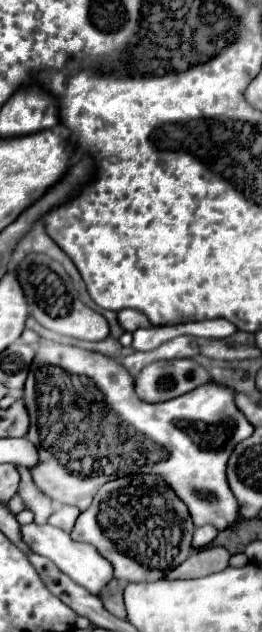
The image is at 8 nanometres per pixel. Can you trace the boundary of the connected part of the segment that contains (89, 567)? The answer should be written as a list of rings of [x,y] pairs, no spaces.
[[[32,522],[32,524],[26,524],[26,526],[20,526],[20,536],[22,536],[22,542],[34,554],[50,558],[64,574],[68,574],[76,584],[84,586],[90,594],[98,594],[104,588],[104,584],[108,584],[108,580],[112,580],[112,564],[108,564],[108,560],[100,558],[100,554],[94,546],[74,542],[68,532],[64,532],[56,526],[50,526],[50,524],[40,526],[40,524]]]

